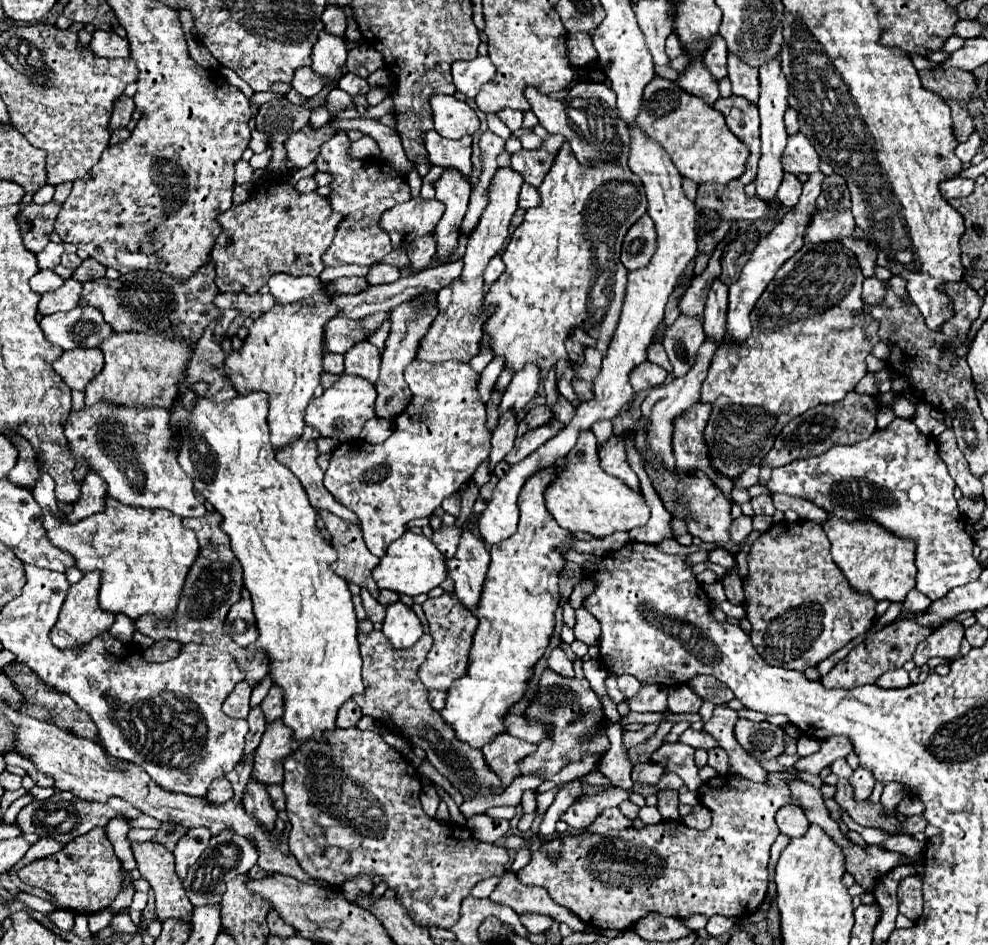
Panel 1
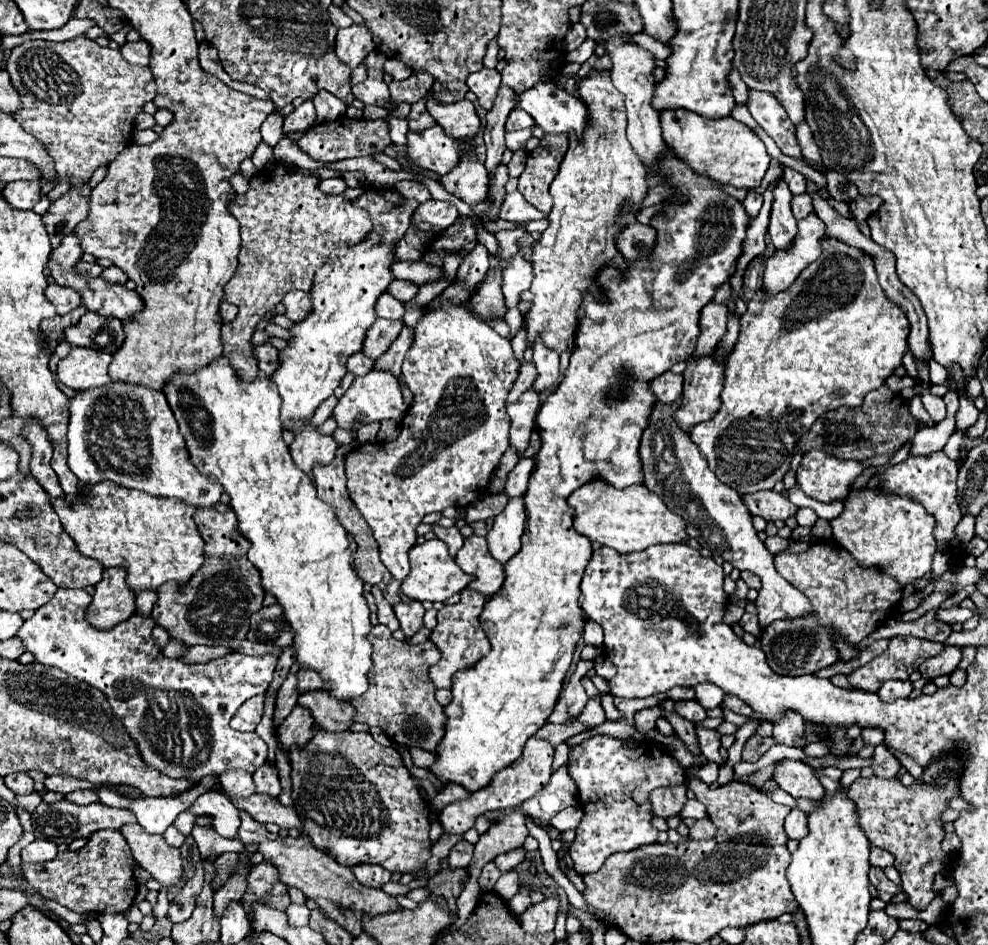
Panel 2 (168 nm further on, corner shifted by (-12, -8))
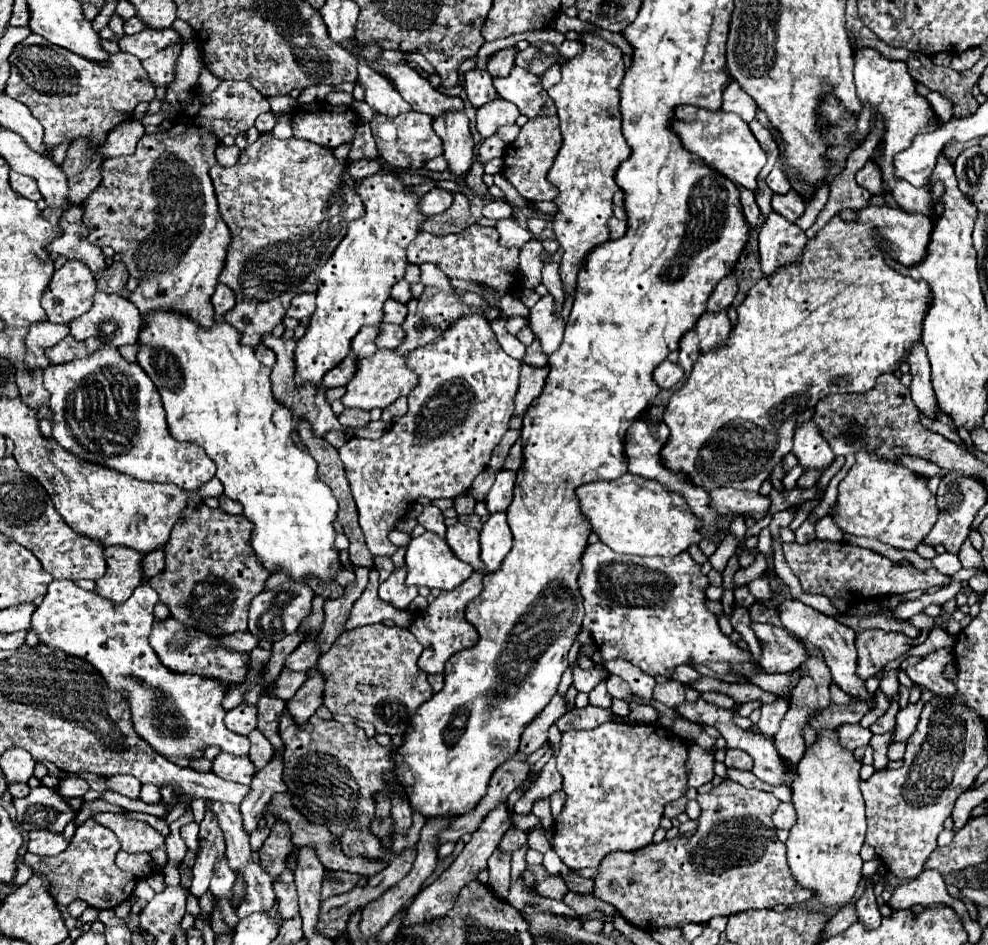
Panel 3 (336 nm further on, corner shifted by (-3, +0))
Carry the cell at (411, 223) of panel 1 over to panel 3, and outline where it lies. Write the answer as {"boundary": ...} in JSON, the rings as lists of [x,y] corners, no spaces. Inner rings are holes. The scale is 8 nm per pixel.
{"boundary":[[[434,188],[434,190],[430,190],[428,194],[422,196],[420,210],[426,216],[436,216],[436,214],[442,214],[444,210],[448,210],[452,206],[452,200],[454,200],[452,192],[442,190],[442,188]]]}

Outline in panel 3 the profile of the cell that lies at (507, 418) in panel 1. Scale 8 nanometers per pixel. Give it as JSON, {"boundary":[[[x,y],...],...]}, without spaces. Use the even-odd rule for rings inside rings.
{"boundary":[[[522,362],[522,372],[520,372],[520,388],[518,394],[514,398],[516,404],[516,412],[514,414],[524,414],[528,410],[528,406],[542,394],[544,388],[544,380],[548,376],[548,366],[544,368],[532,368],[528,364]]]}

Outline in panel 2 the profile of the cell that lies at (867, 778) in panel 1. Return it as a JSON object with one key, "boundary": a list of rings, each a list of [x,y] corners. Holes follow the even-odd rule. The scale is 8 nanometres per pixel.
{"boundary":[[[883,744],[875,746],[871,760],[873,760],[871,762],[873,776],[879,776],[879,778],[893,778],[901,768],[901,762],[893,754],[889,754],[889,750]]]}

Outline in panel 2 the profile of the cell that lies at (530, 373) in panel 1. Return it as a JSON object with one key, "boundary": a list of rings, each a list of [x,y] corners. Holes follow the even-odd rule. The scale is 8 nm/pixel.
{"boundary":[[[539,340],[533,350],[535,350],[533,362],[539,372],[539,376],[533,382],[533,390],[537,390],[537,394],[541,394],[541,392],[549,390],[555,384],[555,380],[559,378],[559,354],[555,350],[545,348]]]}

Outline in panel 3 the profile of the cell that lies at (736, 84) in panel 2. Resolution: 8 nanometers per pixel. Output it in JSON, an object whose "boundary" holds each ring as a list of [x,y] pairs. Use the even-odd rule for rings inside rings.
{"boundary":[[[732,80],[726,90],[724,90],[724,112],[734,112],[738,114],[744,122],[752,122],[756,118],[756,104],[752,98]]]}

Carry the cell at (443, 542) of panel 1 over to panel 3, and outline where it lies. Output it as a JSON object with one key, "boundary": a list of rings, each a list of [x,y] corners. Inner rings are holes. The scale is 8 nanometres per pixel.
{"boundary":[[[424,506],[422,514],[416,518],[418,524],[422,524],[426,530],[430,532],[436,532],[438,536],[444,536],[446,534],[446,524],[444,524],[444,516],[442,516],[442,510],[436,508],[436,506]]]}

